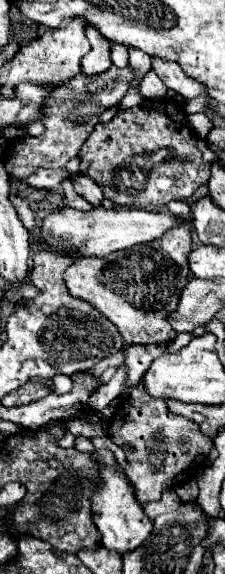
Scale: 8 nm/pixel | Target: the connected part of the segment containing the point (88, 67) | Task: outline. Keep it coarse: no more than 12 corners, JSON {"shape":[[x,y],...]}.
{"shape":[[96,26],[86,36],[92,50],[82,58],[82,72],[98,74],[112,66],[112,40]]}

